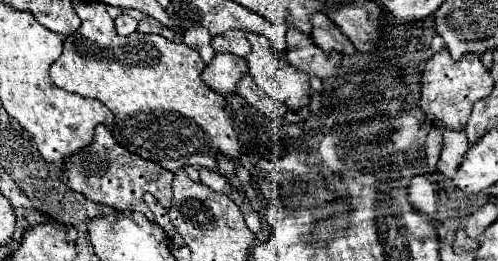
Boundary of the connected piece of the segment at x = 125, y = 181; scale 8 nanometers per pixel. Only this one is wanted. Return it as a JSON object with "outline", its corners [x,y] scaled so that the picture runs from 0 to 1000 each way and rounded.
{"outline":[[[195,479],[191,533],[171,571],[139,594],[127,617],[122,693],[135,716],[151,724],[155,739],[171,747],[171,762],[179,762],[179,770],[219,785],[231,808],[279,808],[299,847],[307,839],[307,816],[287,762],[291,739],[303,739],[331,801],[339,801],[343,770],[347,770],[347,739],[343,739],[347,663],[327,648],[319,625],[303,625],[303,617],[247,571],[227,533],[227,517],[219,510],[219,494],[211,479]]]}

